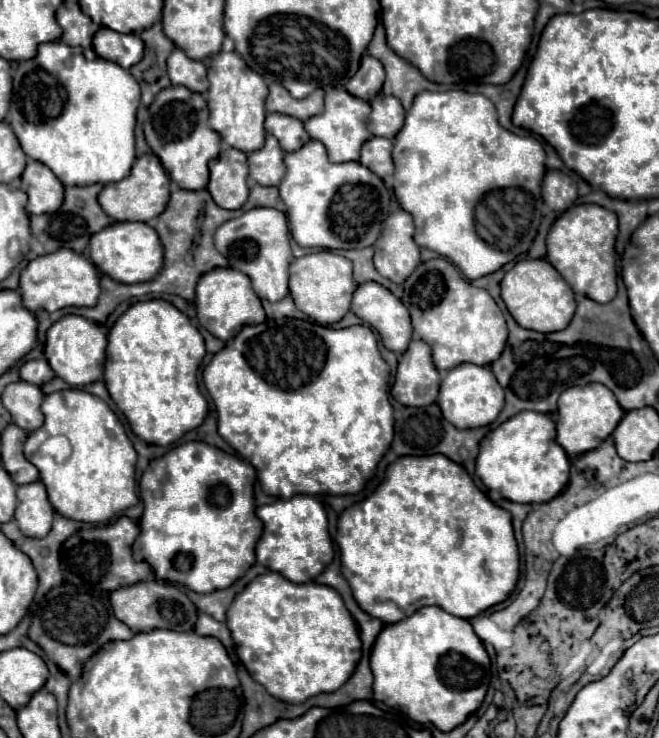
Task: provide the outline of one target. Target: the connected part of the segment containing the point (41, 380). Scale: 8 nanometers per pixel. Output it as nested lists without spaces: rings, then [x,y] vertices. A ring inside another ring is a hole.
[[[38,358],[38,360],[28,360],[20,366],[20,378],[30,382],[30,384],[46,384],[54,378],[54,372],[52,368],[48,366],[48,360],[46,358]]]

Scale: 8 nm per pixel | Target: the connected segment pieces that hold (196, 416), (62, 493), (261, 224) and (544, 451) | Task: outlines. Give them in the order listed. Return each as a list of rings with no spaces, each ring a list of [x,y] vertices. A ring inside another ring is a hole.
[[[166,300],[136,302],[116,320],[108,334],[104,382],[136,436],[150,444],[170,446],[204,422],[208,404],[196,380],[204,354],[198,328]]]
[[[60,390],[52,392],[42,402],[44,424],[28,434],[24,444],[24,456],[38,468],[40,480],[48,490],[48,500],[56,512],[64,518],[98,524],[108,522],[126,508],[138,504],[136,496],[136,450],[126,436],[122,422],[110,410],[110,406],[84,390]],[[50,436],[66,436],[72,444],[72,456],[58,464],[52,458],[44,458],[38,448]]]
[[[252,208],[240,218],[224,222],[214,234],[214,244],[218,252],[230,262],[230,268],[250,276],[252,288],[260,298],[278,302],[288,296],[288,264],[292,252],[284,212],[276,208]]]
[[[522,410],[516,416],[508,418],[494,430],[490,430],[482,442],[480,442],[480,454],[476,458],[476,476],[484,482],[488,490],[498,490],[506,500],[518,502],[518,504],[534,504],[534,502],[548,502],[554,496],[558,496],[564,486],[568,484],[570,476],[570,460],[564,452],[564,448],[556,442],[556,430],[554,422],[548,414],[534,412],[534,410]]]

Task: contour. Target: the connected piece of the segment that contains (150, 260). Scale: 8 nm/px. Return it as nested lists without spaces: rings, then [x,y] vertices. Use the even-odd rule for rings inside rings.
[[[116,222],[100,230],[90,238],[90,258],[92,262],[116,282],[138,284],[152,280],[162,268],[162,244],[154,228],[144,222]]]

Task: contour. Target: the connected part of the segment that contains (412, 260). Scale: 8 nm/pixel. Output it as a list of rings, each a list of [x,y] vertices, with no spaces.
[[[404,210],[384,220],[380,238],[374,242],[374,266],[380,276],[404,282],[420,264],[420,248],[414,242],[414,222]]]

